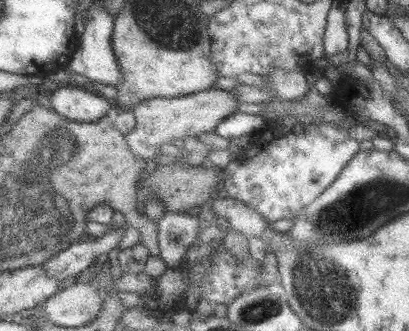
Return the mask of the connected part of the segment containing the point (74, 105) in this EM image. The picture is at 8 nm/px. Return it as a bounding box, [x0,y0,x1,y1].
[51,86,113,122]

